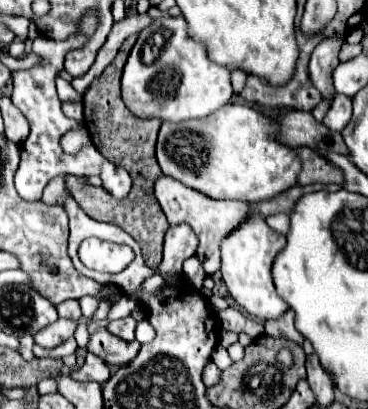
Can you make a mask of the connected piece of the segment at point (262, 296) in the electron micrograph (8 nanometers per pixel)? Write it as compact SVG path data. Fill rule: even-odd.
M251 211L243 223L233 229L229 235L221 239L221 273L223 281L231 293L231 297L253 317L267 321L267 319L277 319L287 311L287 303L277 295L273 279L271 279L271 263L277 255L279 249L285 247L285 237L275 233L265 219L257 213Z

